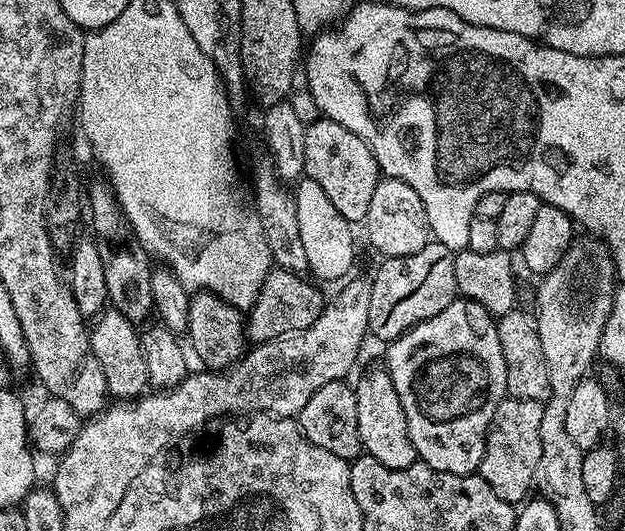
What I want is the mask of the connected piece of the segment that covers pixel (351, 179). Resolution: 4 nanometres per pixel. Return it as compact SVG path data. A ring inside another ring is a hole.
M320 117L306 126L303 137L303 165L304 177L311 178L323 189L328 200L349 223L357 225L365 220L371 197L374 196L377 183L383 178L383 172L375 161L375 153L371 153L363 137L355 137L351 129L343 129L339 121Z

